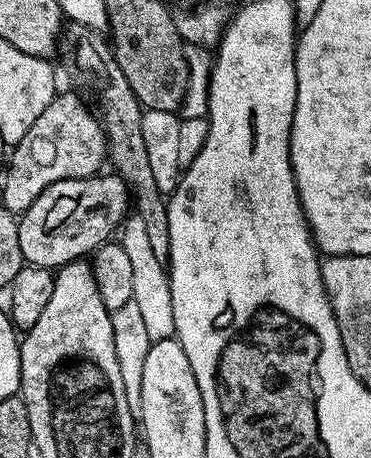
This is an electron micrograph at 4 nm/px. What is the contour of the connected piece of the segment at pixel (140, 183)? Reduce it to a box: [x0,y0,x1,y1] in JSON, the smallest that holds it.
[62,23,170,264]

